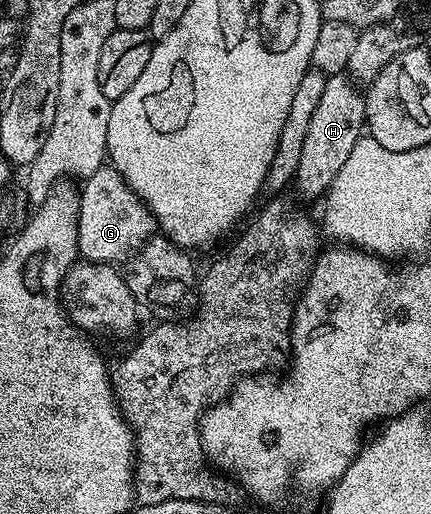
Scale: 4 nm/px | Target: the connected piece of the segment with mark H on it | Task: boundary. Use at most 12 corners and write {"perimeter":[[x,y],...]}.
{"perimeter":[[329,75],[294,180],[319,200],[365,134],[365,92]]}

